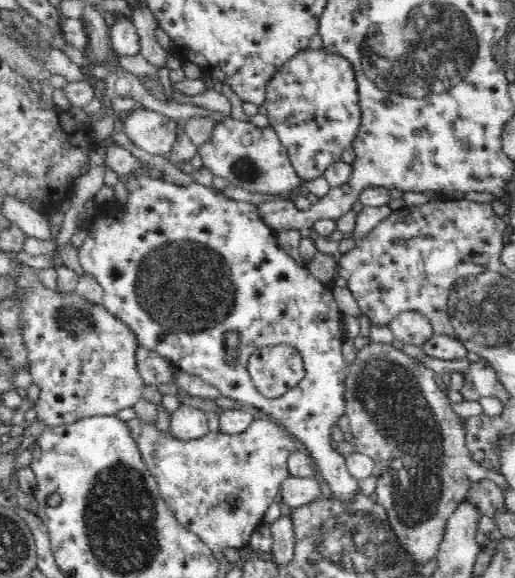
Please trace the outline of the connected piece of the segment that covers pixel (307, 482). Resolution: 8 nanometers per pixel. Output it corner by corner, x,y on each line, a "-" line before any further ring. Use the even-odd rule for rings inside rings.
288,476
279,491
279,501
292,510
314,503
322,497
322,487
316,478

